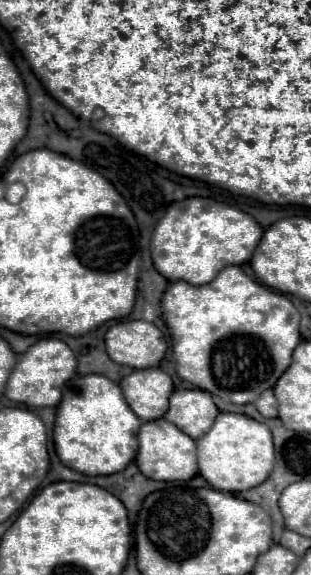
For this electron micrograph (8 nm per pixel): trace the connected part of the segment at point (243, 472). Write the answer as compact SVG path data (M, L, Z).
M221 412L213 428L197 440L199 474L217 490L243 492L259 486L273 470L273 438L267 424L257 422L245 414Z

